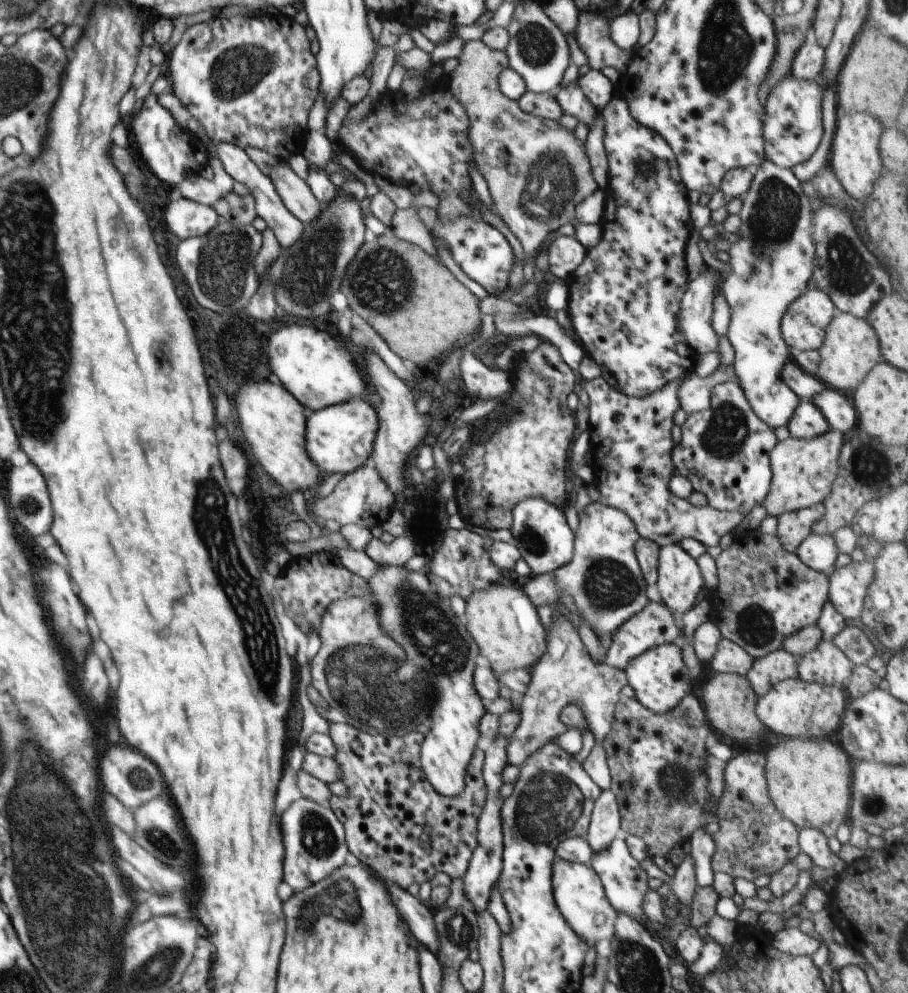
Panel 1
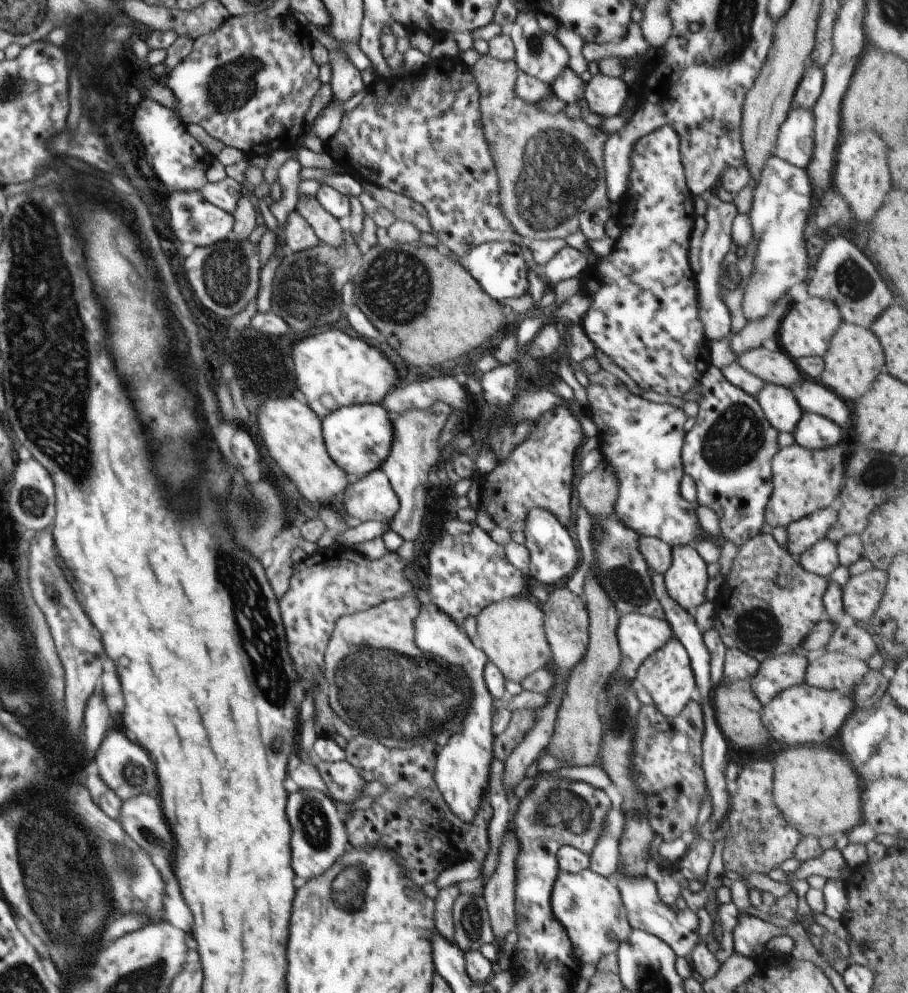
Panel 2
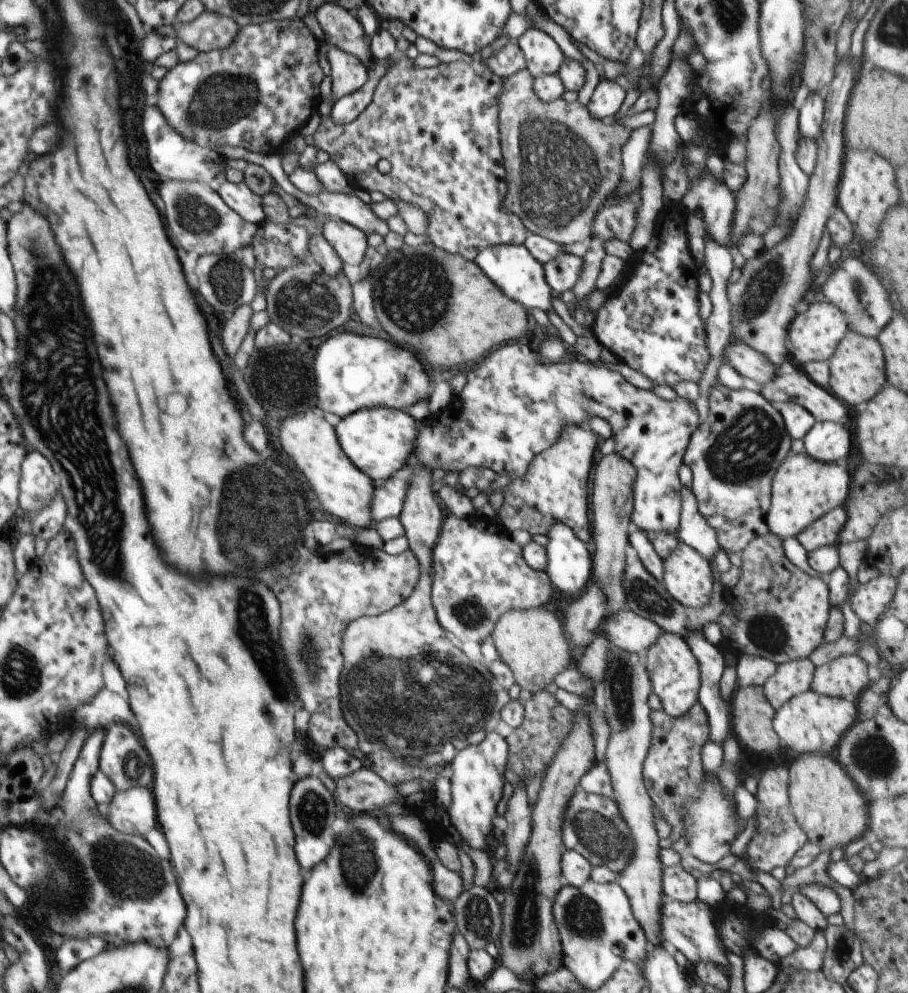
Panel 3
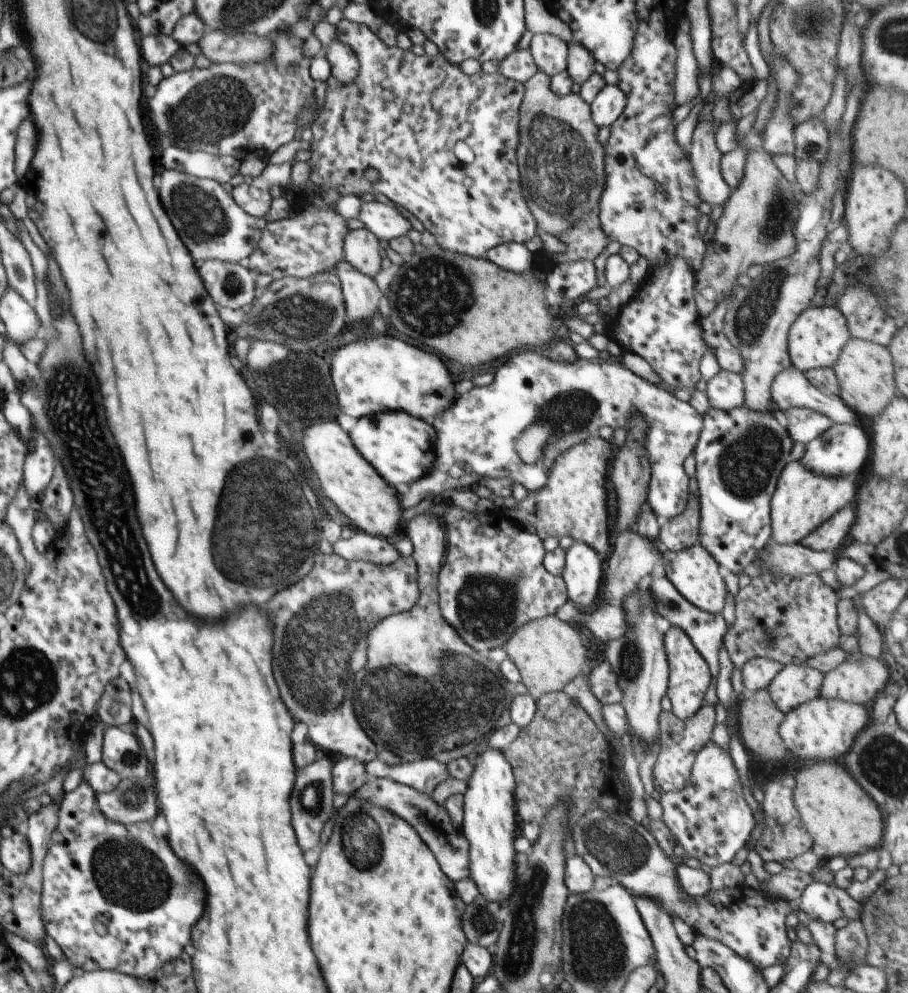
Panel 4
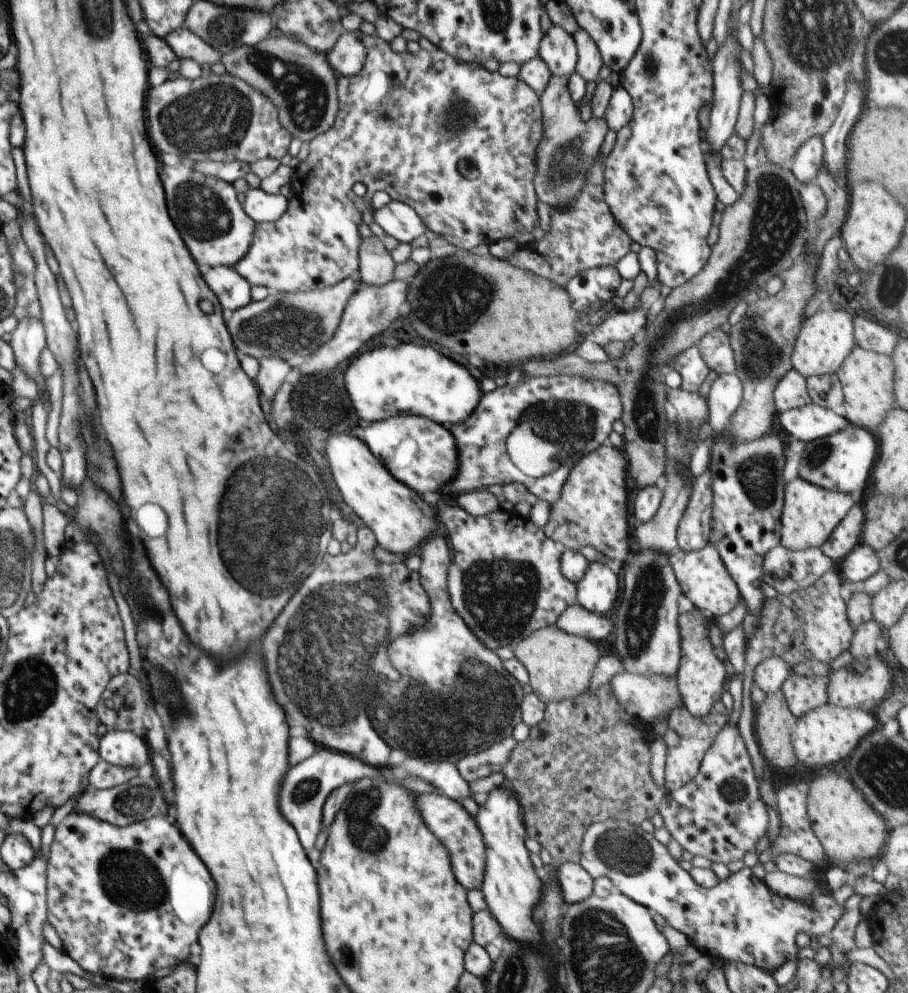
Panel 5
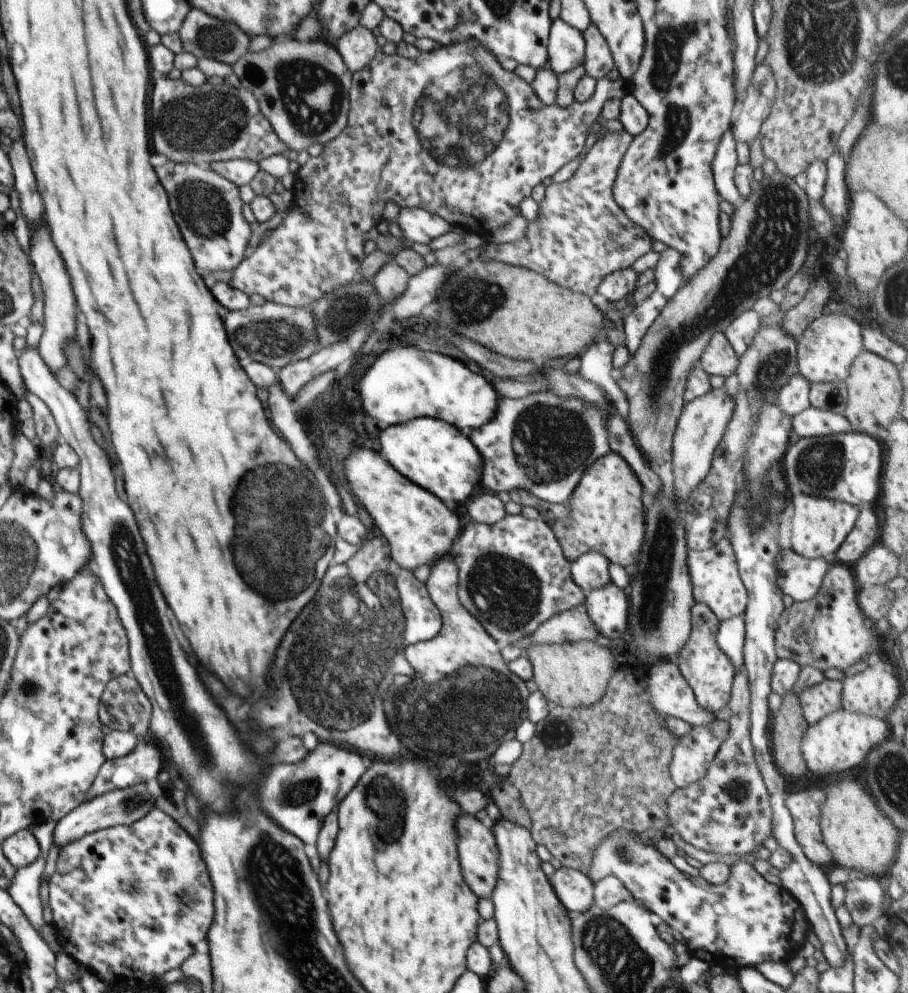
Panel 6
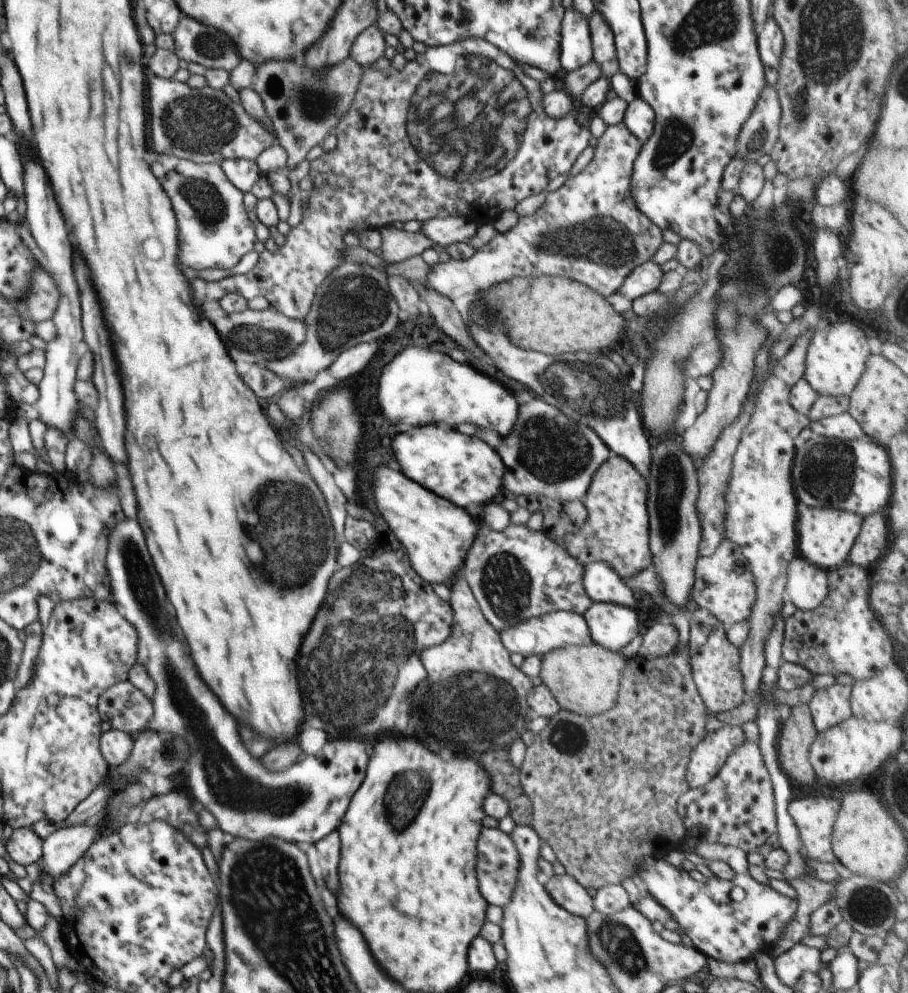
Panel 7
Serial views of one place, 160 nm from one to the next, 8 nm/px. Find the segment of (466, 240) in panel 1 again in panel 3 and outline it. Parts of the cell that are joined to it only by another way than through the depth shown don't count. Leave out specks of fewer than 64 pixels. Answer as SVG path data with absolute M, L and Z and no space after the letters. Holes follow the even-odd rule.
M501 244L486 247L478 253L474 262L509 299L519 302L527 310L540 308L546 313L554 311L552 307L554 292L546 282L543 264L538 262L524 245Z

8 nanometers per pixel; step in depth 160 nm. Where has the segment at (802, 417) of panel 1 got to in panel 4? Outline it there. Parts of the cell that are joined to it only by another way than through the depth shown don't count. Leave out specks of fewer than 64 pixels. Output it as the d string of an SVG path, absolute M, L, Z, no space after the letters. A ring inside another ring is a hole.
M836 424L828 428L821 436L806 444L806 452L802 456L802 464L820 476L848 476L854 474L866 464L870 454L870 439L866 432L856 424Z

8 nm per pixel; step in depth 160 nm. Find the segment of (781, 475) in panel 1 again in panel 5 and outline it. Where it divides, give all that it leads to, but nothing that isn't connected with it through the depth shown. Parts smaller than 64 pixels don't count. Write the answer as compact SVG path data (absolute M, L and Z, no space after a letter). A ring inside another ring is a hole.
M796 477L784 488L784 507L780 516L781 545L789 550L800 551L806 548L818 548L826 543L840 520L848 514L857 502L857 497L842 492L826 490L822 486L811 484Z

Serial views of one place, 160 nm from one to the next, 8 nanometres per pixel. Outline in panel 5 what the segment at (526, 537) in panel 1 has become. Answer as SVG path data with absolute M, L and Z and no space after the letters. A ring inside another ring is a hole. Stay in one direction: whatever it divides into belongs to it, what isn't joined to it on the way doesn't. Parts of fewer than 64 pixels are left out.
M602 561L588 562L586 574L576 582L576 602L593 614L604 614L615 607L620 588L620 575L616 566Z

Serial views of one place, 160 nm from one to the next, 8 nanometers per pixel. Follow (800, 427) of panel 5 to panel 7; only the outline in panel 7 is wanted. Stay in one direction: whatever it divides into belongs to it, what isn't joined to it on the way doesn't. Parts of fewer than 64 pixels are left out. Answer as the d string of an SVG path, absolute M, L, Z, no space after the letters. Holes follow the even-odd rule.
M843 413L837 416L826 416L809 425L814 435L829 437L837 440L854 440L854 438L863 438L865 433L860 428L860 424L850 416Z

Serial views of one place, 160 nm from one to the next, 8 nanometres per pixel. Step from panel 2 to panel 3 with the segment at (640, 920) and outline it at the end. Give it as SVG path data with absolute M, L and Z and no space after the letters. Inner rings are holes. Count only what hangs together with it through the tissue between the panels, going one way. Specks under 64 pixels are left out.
M665 898L661 910L661 939L668 948L672 951L680 950L693 963L712 962L728 971L729 976L730 966L726 957L727 950L719 937L716 921L712 908L700 900L683 903Z

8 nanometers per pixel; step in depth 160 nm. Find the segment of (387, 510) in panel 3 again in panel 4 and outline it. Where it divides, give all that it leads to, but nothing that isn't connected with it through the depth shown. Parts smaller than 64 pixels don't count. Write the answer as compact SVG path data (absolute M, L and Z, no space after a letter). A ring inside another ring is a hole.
M532 348L510 356L494 374L491 384L474 387L470 392L454 398L454 403L448 410L434 416L434 464L430 464L430 470L422 478L401 489L398 494L400 508L406 510L417 506L425 498L432 498L431 493L475 488L480 478L510 478L514 483L522 484L529 492L539 490L546 484L550 464L554 464L560 452L584 442L588 436L599 436L598 430L602 426L612 429L630 428L636 414L642 416L648 424L646 441L643 442L650 464L650 485L646 502L660 525L664 524L686 511L690 479L684 472L684 462L696 447L704 426L703 415L689 402L678 400L668 389L639 378L618 362L612 364L579 357L574 362L555 362L542 356L539 351L534 352Z

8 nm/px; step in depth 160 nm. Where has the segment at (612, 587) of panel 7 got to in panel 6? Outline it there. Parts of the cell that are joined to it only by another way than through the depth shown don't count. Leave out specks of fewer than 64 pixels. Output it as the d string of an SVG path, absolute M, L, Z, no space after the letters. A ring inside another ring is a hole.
M582 553L573 563L571 563L571 573L573 581L587 595L594 589L604 588L611 582L608 574L609 560L600 553Z

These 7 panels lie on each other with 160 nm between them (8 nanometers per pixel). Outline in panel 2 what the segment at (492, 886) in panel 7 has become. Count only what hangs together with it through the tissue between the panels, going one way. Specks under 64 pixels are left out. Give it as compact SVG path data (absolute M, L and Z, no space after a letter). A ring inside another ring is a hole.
M347 760L335 763L320 761L317 769L326 783L327 794L334 801L346 805L363 796L367 781Z

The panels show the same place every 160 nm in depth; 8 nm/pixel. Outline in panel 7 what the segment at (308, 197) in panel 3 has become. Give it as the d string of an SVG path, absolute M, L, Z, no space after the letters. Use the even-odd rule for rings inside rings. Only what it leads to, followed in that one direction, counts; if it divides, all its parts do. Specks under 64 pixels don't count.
M435 217L422 222L420 232L434 244L447 247L456 242L470 242L479 227L478 223L460 217Z

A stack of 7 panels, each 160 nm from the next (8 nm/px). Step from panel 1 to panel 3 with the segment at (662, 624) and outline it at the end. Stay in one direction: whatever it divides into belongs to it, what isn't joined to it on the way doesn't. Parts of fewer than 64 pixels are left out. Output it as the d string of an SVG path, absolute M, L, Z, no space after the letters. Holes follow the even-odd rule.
M623 608L601 622L598 632L623 651L636 653L644 659L647 650L658 640L663 630L650 619Z

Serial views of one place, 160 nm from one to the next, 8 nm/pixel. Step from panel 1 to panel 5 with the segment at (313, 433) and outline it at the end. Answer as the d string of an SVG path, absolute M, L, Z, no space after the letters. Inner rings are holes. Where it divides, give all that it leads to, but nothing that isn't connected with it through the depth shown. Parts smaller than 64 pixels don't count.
M400 414L372 422L364 430L362 442L384 464L390 476L418 494L441 492L458 472L454 436L445 427L422 416Z

